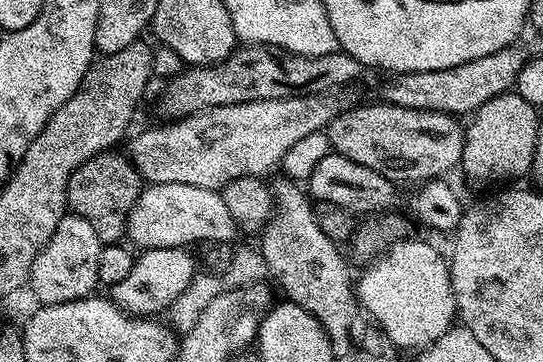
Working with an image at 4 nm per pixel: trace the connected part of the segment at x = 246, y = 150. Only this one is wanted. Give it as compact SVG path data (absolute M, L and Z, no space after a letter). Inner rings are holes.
M339 89L327 91L325 94L257 99L251 103L211 107L209 111L200 111L196 115L187 115L185 119L167 122L167 127L150 127L147 131L140 132L134 140L129 140L131 143L128 155L147 184L194 185L197 188L217 191L240 177L269 176L269 171L281 164L282 159L298 141L309 134L325 132L334 118L359 106L359 103L360 99L354 89Z

